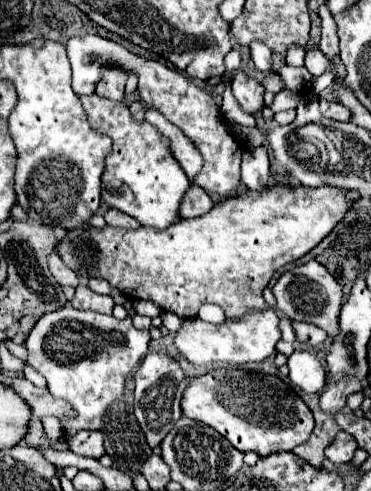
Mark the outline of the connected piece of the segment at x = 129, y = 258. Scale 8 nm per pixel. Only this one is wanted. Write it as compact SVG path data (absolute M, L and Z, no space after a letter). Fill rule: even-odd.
M274 186L264 192L244 192L236 198L228 198L216 204L210 214L178 220L166 230L140 226L136 230L126 228L74 228L66 238L58 242L58 254L84 282L88 278L104 278L110 286L118 288L128 300L150 300L162 310L170 310L180 318L194 318L200 304L218 304L228 318L240 318L250 308L264 308L262 290L268 286L272 274L288 262L294 262L308 254L346 214L352 200L346 200L346 192L332 186L320 188L288 188Z

